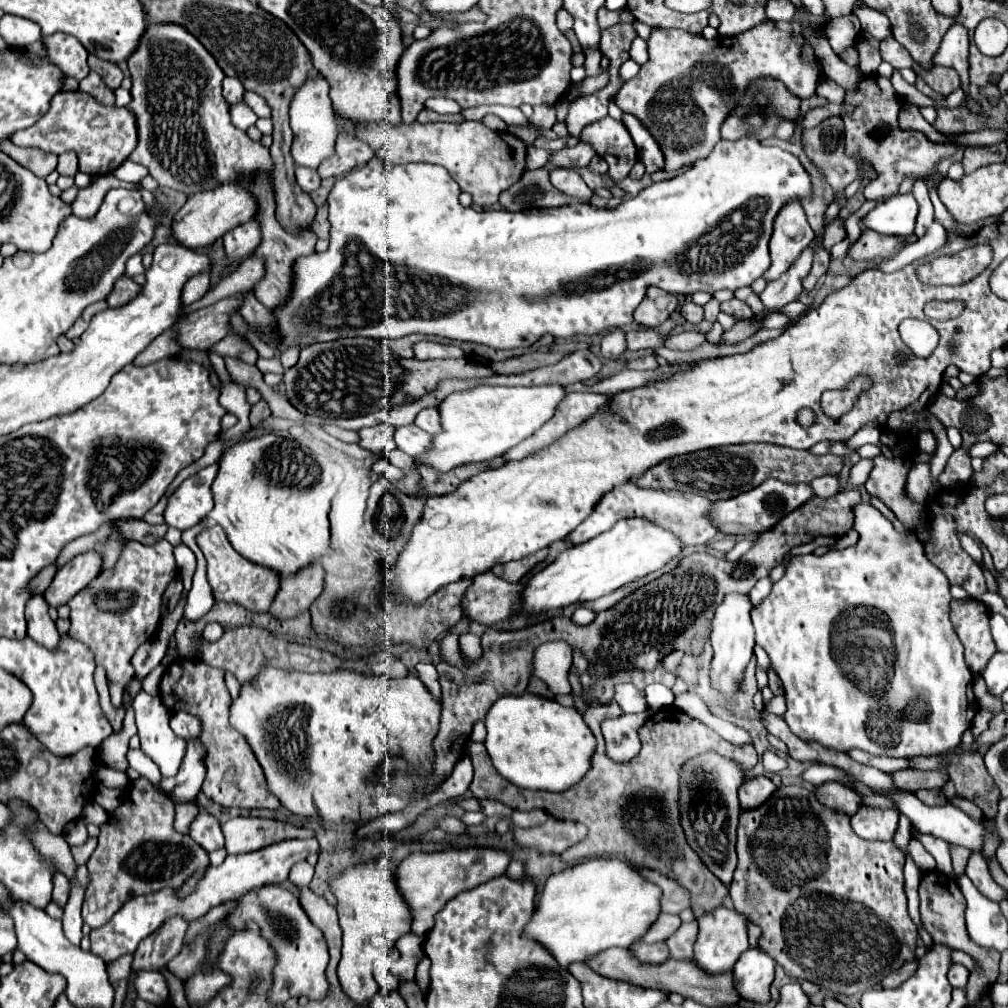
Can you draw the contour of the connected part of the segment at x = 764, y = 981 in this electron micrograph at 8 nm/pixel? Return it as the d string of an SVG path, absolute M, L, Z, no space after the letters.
M747 949L733 967L735 987L743 999L767 1003L769 987L775 977L775 961L761 949Z

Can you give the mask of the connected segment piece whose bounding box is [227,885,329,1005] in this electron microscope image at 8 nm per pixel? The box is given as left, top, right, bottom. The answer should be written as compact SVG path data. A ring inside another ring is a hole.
M265 885L259 889L253 889L241 897L235 899L235 907L227 913L227 921L231 927L241 929L241 923L253 921L257 923L261 937L269 941L269 945L275 951L275 967L271 971L273 983L269 989L269 1001L273 1005L283 1005L289 997L305 995L309 999L323 999L327 995L329 983L325 977L325 969L329 963L329 951L327 941L317 929L309 917L305 915L299 897L283 889L279 885Z

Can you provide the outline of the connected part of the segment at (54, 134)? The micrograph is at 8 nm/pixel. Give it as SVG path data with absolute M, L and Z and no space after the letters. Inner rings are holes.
M61 91L53 97L47 115L33 127L17 131L11 141L19 147L35 147L53 155L75 151L81 173L107 175L115 171L115 167L119 167L137 147L137 123L133 113L125 107L101 105L83 91Z

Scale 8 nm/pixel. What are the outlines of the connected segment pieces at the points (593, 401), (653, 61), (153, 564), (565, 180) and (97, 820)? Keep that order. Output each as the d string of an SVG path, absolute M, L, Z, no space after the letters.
M569 393L565 401L557 407L557 413L553 419L549 419L535 435L525 439L521 445L509 449L503 457L507 461L523 459L541 447L547 447L557 441L557 437L563 437L569 429L581 425L587 417L595 415L609 403L609 395L597 395L597 393Z
M797 11L791 21L765 21L749 31L735 37L715 37L707 41L703 35L691 35L681 29L653 29L649 43L649 61L641 65L639 75L633 81L623 83L621 91L615 95L615 103L625 111L635 115L661 143L665 153L665 169L677 171L681 167L693 165L697 159L705 159L719 137L719 127L733 111L735 103L743 97L747 85L759 77L773 77L787 85L791 93L799 99L815 95L817 79L823 77L823 67L817 61L803 61L803 47L807 43L803 13Z
M161 539L155 545L125 543L119 561L113 569L99 573L83 591L69 599L69 635L83 641L95 653L97 665L103 665L109 679L111 703L121 707L125 685L133 679L135 669L131 657L141 643L153 637L161 621L161 597L167 585L175 579L177 565L173 557L173 545Z
M561 167L561 169L551 169L549 171L551 183L553 187L557 187L559 191L573 195L573 197L581 197L581 199L589 199L593 195L593 191L585 185L585 181L581 179L581 175L573 169Z
M92 801L85 804L81 817L86 824L101 825L107 821L109 814L98 803Z

